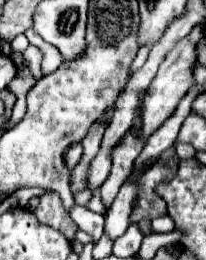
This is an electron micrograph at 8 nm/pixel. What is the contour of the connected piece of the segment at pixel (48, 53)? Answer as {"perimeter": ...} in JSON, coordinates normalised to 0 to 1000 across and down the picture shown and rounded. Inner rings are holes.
{"perimeter":[[[131,115],[121,138],[141,146],[150,169],[170,169],[189,192],[209,192],[209,254],[199,254],[199,262],[209,262],[209,292],[267,277],[267,269],[286,262],[286,246],[296,246],[296,208],[286,208],[286,192],[277,192],[267,177],[248,177],[248,169],[209,162],[209,146],[180,138],[160,115]]]}

